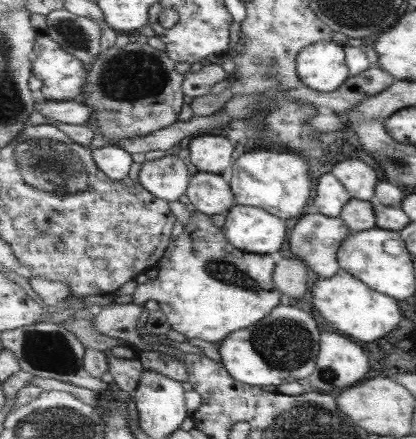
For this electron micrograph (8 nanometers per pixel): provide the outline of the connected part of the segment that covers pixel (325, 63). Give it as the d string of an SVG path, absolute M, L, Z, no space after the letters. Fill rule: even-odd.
M332 41L314 43L302 50L297 67L303 85L324 93L341 89L352 76L345 46Z

